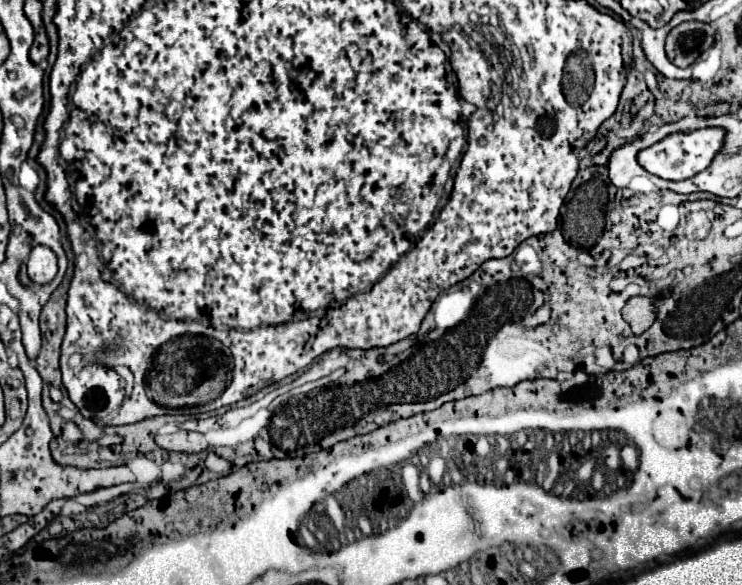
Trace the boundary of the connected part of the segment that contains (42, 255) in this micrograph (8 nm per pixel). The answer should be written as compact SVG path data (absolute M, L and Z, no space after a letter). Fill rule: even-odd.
M38 245L30 251L28 257L28 275L34 283L50 283L56 277L58 271L58 259L54 251L46 245Z

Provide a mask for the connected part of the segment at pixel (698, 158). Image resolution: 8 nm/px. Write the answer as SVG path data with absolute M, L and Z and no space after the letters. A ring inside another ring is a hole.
M704 127L704 129L688 131L688 133L672 133L660 139L658 143L650 145L648 149L642 149L636 155L636 159L652 175L658 175L668 181L682 181L710 167L714 155L718 155L724 145L724 137L726 137L726 131L722 127Z

